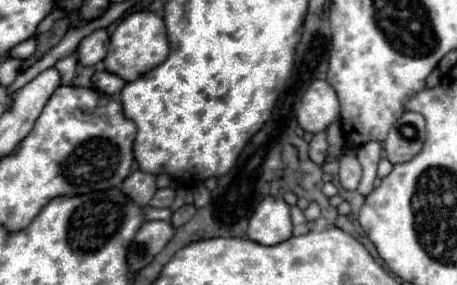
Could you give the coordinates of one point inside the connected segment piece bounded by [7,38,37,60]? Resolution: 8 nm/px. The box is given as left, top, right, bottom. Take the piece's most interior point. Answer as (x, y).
(25, 49)

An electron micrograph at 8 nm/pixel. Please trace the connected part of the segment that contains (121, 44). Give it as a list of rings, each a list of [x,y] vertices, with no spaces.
[[[141,10],[125,16],[117,24],[115,32],[111,34],[109,52],[107,58],[103,60],[103,66],[109,72],[121,76],[125,82],[131,82],[137,80],[143,72],[149,72],[151,68],[159,66],[167,58],[167,52],[169,52],[169,44],[167,44],[167,30],[163,18],[151,10]]]

